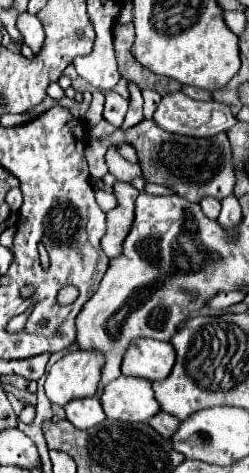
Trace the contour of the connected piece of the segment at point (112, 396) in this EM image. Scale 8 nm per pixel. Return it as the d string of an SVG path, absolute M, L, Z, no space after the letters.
M120 375L104 387L100 403L106 417L126 423L148 423L160 411L152 381L140 377Z

